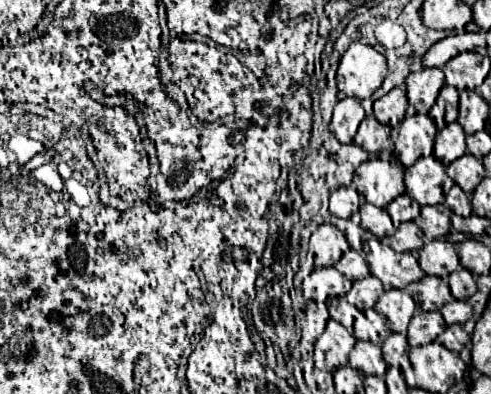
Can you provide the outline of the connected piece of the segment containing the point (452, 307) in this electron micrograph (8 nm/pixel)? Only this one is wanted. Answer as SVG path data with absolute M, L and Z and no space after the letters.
M453 299L453 301L449 301L449 303L441 309L441 315L443 315L443 319L445 319L447 325L453 325L453 323L463 325L465 321L471 319L471 305L469 305L467 301Z

